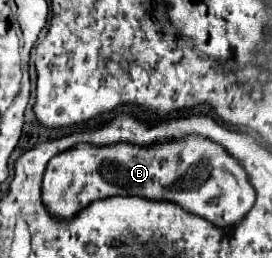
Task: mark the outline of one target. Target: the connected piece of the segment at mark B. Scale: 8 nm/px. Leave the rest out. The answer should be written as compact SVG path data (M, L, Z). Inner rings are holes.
M202 136L160 142L150 148L132 144L92 148L80 144L48 162L42 180L42 202L52 218L74 218L94 200L112 196L140 196L172 202L220 228L232 228L242 222L256 202L254 188L248 184L244 168L222 146Z

